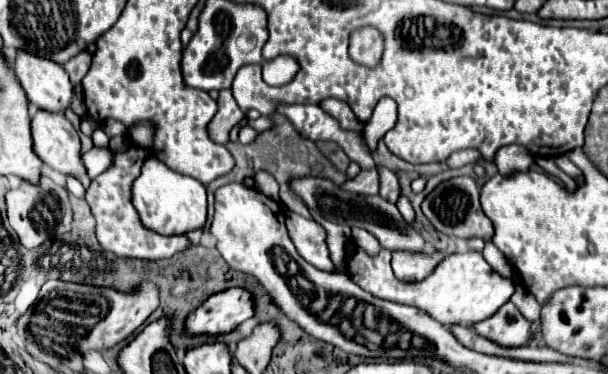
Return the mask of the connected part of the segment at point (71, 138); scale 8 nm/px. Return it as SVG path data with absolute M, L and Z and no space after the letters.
M35 111L31 117L31 135L33 135L33 149L37 153L37 157L51 169L63 173L63 175L73 175L77 177L86 189L91 181L85 173L81 155L79 155L79 131L75 131L75 127L71 125L71 121L63 115L63 113L51 113L51 111Z

